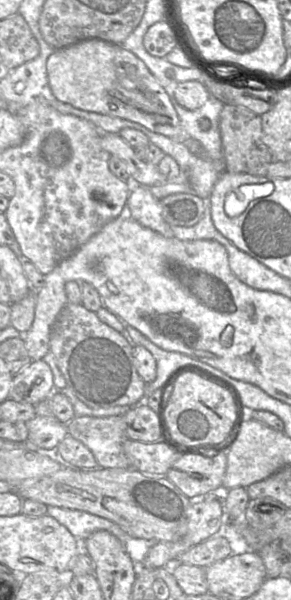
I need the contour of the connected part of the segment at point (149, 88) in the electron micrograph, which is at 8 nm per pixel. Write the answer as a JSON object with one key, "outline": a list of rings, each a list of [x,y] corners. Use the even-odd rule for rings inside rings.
{"outline":[[[87,39],[55,50],[47,59],[47,75],[58,100],[81,110],[136,122],[184,144],[192,154],[201,153],[201,144],[183,129],[162,86],[143,61],[121,44]],[[110,103],[116,105],[115,110],[110,109]]]}

